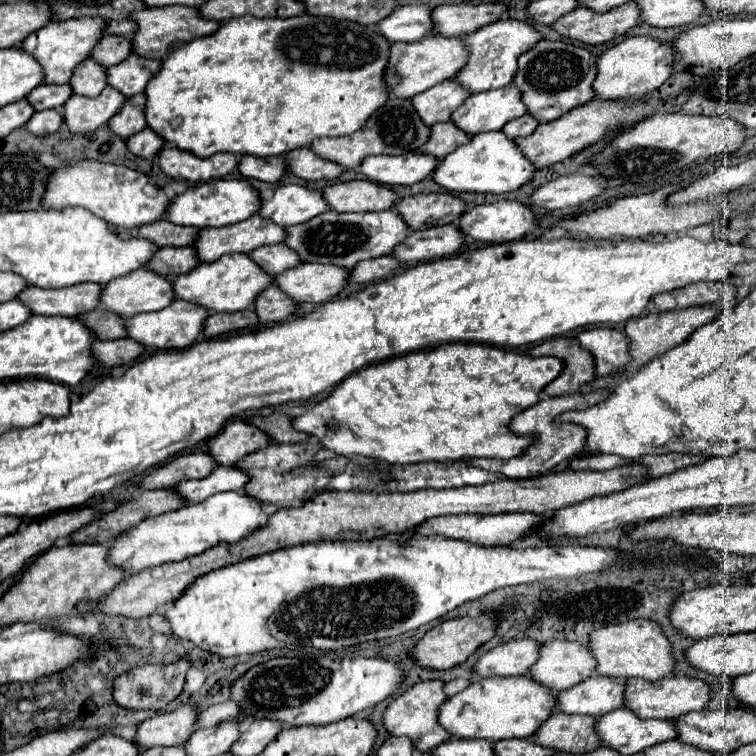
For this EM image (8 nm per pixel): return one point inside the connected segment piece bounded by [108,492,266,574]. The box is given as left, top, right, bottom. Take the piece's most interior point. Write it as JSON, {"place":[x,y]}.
{"place":[229,516]}

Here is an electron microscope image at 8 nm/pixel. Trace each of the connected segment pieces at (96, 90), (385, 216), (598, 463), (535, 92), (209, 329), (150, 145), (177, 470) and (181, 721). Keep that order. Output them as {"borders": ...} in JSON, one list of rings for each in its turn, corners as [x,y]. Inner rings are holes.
{"borders":[[[[84,60],[82,64],[78,64],[78,68],[74,70],[74,76],[70,80],[70,86],[74,88],[74,94],[80,96],[98,96],[106,86],[106,68],[100,66],[96,60]]],[[[394,210],[384,212],[324,212],[304,224],[288,228],[286,246],[294,248],[302,262],[336,264],[344,268],[354,268],[362,260],[378,258],[390,254],[398,244],[410,236],[408,224]]],[[[596,454],[596,456],[580,456],[580,458],[574,458],[570,462],[570,468],[574,470],[608,470],[608,468],[614,468],[614,466],[622,466],[630,460],[624,460],[620,456],[614,456],[614,454]]],[[[542,40],[536,48],[520,56],[514,84],[522,92],[522,100],[528,106],[528,114],[532,114],[540,122],[550,122],[560,118],[564,112],[570,112],[572,108],[590,102],[596,96],[592,90],[594,74],[596,56],[590,50],[572,42]]],[[[250,308],[246,312],[234,312],[234,314],[214,314],[208,318],[206,326],[204,326],[204,336],[206,338],[216,338],[228,332],[236,332],[242,328],[250,328],[250,326],[258,326],[260,320],[256,316],[256,310]]],[[[144,128],[142,132],[134,134],[128,138],[128,148],[130,152],[142,156],[142,158],[156,158],[158,152],[162,150],[164,140],[152,132],[152,128]]],[[[192,452],[182,454],[170,460],[168,464],[152,470],[142,482],[138,482],[138,488],[142,490],[160,490],[160,488],[172,488],[174,484],[182,480],[202,478],[208,476],[214,470],[216,462],[206,452]]],[[[182,704],[174,712],[166,712],[150,720],[144,720],[140,724],[134,742],[140,744],[142,748],[180,746],[196,730],[196,722],[198,722],[198,706]]]]}

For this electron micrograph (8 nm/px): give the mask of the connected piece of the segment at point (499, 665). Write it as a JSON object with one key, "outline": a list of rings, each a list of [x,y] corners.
{"outline":[[[512,640],[508,644],[500,644],[476,662],[474,672],[484,678],[526,674],[530,666],[536,664],[540,648],[542,644],[536,640]]]}

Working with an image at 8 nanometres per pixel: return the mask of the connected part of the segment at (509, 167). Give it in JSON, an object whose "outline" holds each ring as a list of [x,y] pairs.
{"outline":[[[502,130],[486,132],[482,136],[474,136],[468,144],[460,146],[452,154],[448,154],[438,168],[434,170],[432,178],[436,184],[446,188],[448,192],[492,192],[504,194],[518,190],[520,186],[528,184],[534,176],[536,168],[526,156],[522,156],[520,148],[514,140],[510,140]]]}

